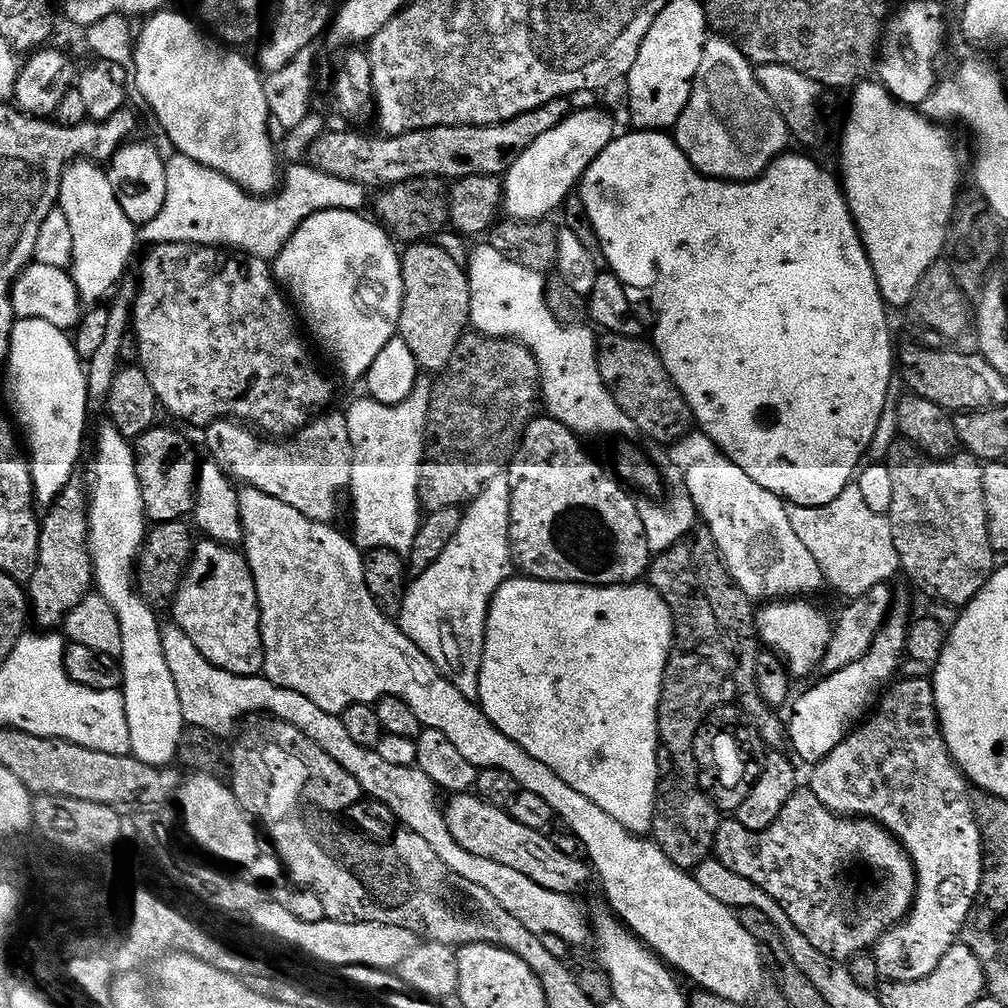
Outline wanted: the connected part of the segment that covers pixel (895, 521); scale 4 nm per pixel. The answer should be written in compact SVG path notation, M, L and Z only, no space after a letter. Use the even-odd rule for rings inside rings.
M903 438L893 444L886 463L890 470L890 482L894 482L894 498L886 515L894 530L894 546L898 546L903 575L908 575L913 586L932 600L968 605L998 567L998 554L990 546L986 502L982 498L984 464L967 454L957 454L948 460L933 460Z

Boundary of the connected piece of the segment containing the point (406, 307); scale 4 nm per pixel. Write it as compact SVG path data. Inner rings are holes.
M417 242L403 249L402 278L404 279L404 297L400 307L399 339L410 346L410 354L414 354L417 369L439 374L448 367L450 358L458 346L458 342L466 334L472 315L470 314L470 282L466 268L453 261L445 250L439 249L433 242Z

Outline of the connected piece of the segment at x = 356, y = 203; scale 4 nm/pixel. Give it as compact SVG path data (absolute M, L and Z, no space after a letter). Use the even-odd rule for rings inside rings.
M180 153L172 156L165 161L166 200L163 202L163 208L159 210L156 218L137 229L137 241L144 246L195 244L198 240L219 240L219 247L241 250L272 262L306 218L312 217L314 213L325 212L326 209L341 209L344 212L363 211L368 195L367 188L360 183L347 182L345 179L318 171L307 163L296 162L288 166L290 168L285 176L283 173L280 187L276 192L266 197L255 197L212 167L202 166L201 163L194 162L189 156Z

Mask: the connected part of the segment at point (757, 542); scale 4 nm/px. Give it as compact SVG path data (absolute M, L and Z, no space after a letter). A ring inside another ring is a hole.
M699 430L689 432L688 435L680 439L677 444L671 445L670 452L672 452L671 463L684 475L686 490L694 502L697 517L702 521L703 527L708 528L710 534L714 534L714 542L718 542L718 550L722 554L724 565L730 570L730 574L734 578L736 585L738 585L751 600L754 602L775 602L779 599L814 596L814 593L820 588L823 589L825 587L824 575L822 574L821 567L818 566L818 562L811 556L810 550L803 545L803 541L800 541L798 534L794 531L794 526L790 524L788 506L785 501L781 500L779 496L770 494L770 490L758 486L758 482L754 482L754 478L750 478L750 474L746 474L746 470L742 470L742 466L738 466L726 453L721 452L720 449L717 448L716 443L704 432Z

